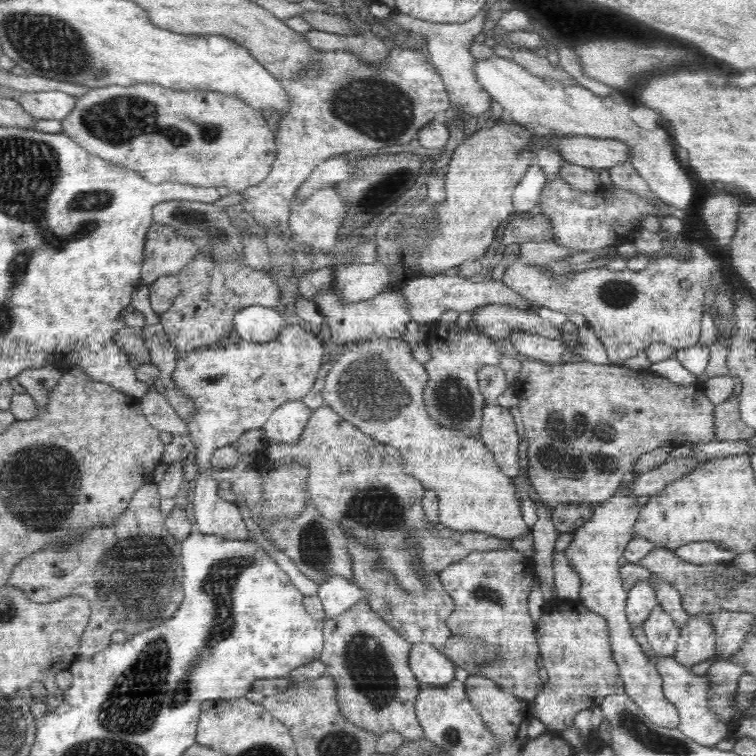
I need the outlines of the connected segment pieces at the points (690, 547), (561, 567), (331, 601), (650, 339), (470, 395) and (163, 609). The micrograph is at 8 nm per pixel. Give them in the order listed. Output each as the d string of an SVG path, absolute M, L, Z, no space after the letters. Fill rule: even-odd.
M692 542L680 546L675 554L685 562L693 564L720 564L732 561L737 555L716 542Z
M554 553L552 560L557 601L577 601L582 589L582 579L563 553Z
M334 575L319 584L318 597L326 611L326 618L337 617L352 605L365 601L364 592L348 579Z
M695 241L694 245L687 247L686 257L677 258L673 252L664 253L662 257L650 261L644 270L626 268L623 271L613 271L604 266L568 274L568 280L564 284L559 284L557 278L540 265L514 262L507 267L501 280L504 285L518 293L518 296L533 305L550 308L567 316L572 313L582 314L588 327L598 335L605 346L610 364L622 366L626 358L636 356L640 350L652 343L666 343L675 349L690 348L700 343L704 294L711 286L715 269L720 267L720 260L716 260L702 245ZM684 282L689 282L689 287L683 285Z
M442 320L428 327L424 343L430 346L431 359L423 364L428 373L428 382L422 392L426 413L450 430L480 439L483 408L487 402L479 391L477 374L483 366L499 364L501 356L506 352L504 344L484 336L473 324L464 331L458 330L456 324Z
M156 483L142 485L132 495L127 509L114 519L112 526L94 526L75 544L58 545L58 548L44 548L40 552L34 552L24 558L10 574L8 585L24 591L31 602L46 604L73 596L83 597L90 602L90 618L79 638L79 658L90 659L103 651L111 643L110 636L117 630L131 636L162 624L182 604L181 546L165 526L160 500Z

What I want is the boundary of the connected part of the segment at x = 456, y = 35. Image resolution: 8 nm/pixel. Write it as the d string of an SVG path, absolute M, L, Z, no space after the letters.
M490 3L470 20L463 23L436 23L432 21L420 20L407 14L392 13L389 17L392 22L402 26L404 30L417 32L421 34L428 43L428 58L435 67L435 70L442 78L446 91L450 97L450 105L458 110L458 114L474 117L482 120L495 107L494 101L486 90L477 83L474 73L475 58L472 56L469 47L474 42L474 36L483 35L484 21L486 20L486 11Z

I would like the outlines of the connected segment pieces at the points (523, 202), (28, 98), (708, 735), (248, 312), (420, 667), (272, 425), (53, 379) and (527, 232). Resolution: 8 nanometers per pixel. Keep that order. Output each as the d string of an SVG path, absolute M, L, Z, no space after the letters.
M537 162L527 168L523 178L513 191L513 205L516 213L528 212L529 209L538 205L546 182L546 175Z
M59 91L19 93L17 99L24 110L36 120L60 122L76 105L76 97Z
M631 626L636 642L642 647L642 650L653 662L659 675L662 677L663 693L666 700L669 700L679 712L680 724L677 729L683 732L688 738L691 738L696 744L702 746L715 747L718 742L731 738L730 729L733 727L733 722L722 722L719 716L711 710L709 706L711 692L709 691L709 677L706 675L695 675L691 672L691 668L684 667L676 662L674 657L656 657L651 650L650 643L647 641L643 627Z
M248 306L234 315L234 329L240 339L250 343L270 342L287 325L275 308Z
M427 642L411 644L409 666L422 686L444 686L454 680L455 664Z
M290 400L279 406L269 416L261 428L265 442L283 442L296 444L300 440L302 430L306 428L313 410L301 400Z
M52 366L32 368L16 374L15 378L37 402L37 408L40 409L48 402L50 390L54 390L56 384L62 380L62 372Z
M536 215L531 219L519 216L509 219L504 228L501 244L521 244L522 242L552 241L552 226L548 217Z

